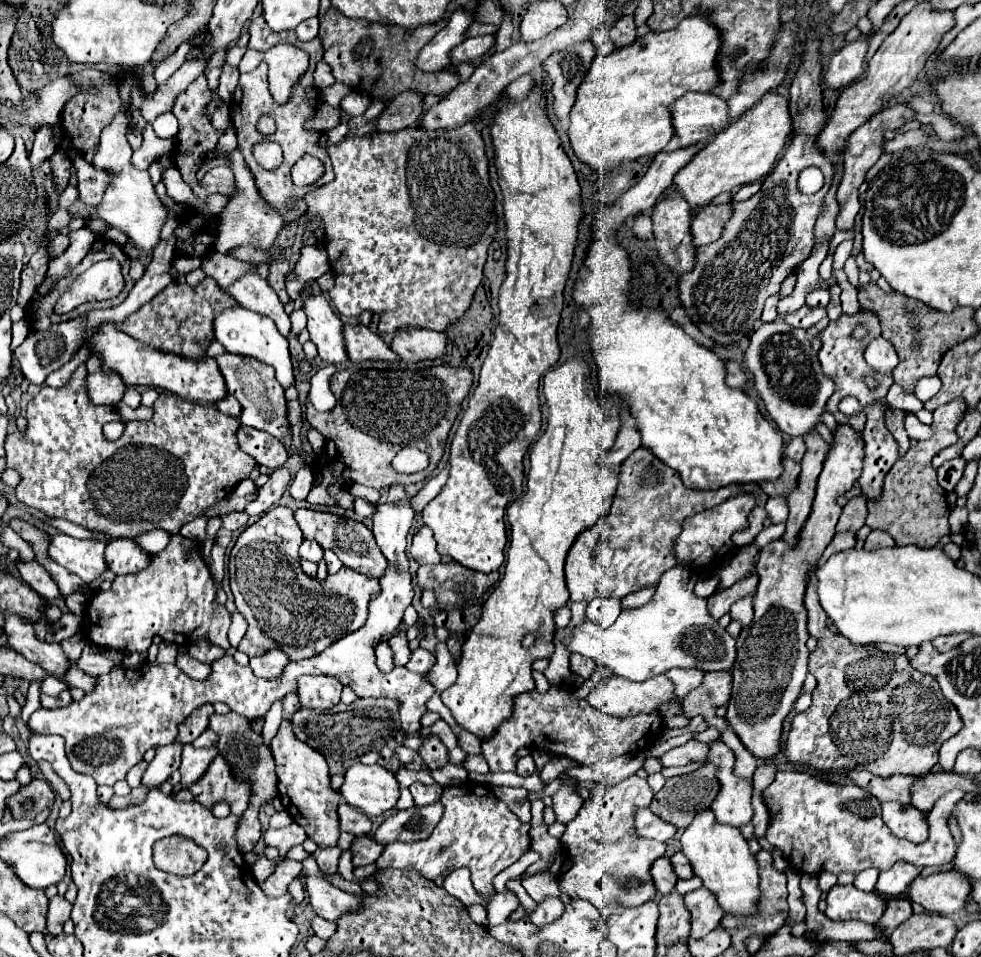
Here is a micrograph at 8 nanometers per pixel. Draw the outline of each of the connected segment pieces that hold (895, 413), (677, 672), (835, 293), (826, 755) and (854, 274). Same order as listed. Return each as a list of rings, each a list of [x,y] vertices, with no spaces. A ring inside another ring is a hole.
[[[888,409],[886,411],[886,427],[888,431],[892,433],[892,437],[898,441],[898,449],[900,449],[900,455],[904,455],[910,447],[910,437],[904,429],[904,411],[900,409]]]
[[[668,669],[668,673],[664,675],[674,683],[674,695],[678,699],[682,699],[692,689],[696,689],[704,677],[704,673],[698,669]]]
[[[834,283],[830,287],[830,303],[828,303],[828,319],[834,321],[836,317],[841,316],[841,303],[840,303],[840,293],[841,289]]]
[[[810,573],[804,605],[808,609],[808,633],[818,639],[814,653],[808,659],[808,671],[818,679],[810,709],[792,719],[792,729],[786,741],[786,757],[792,763],[808,763],[820,771],[842,773],[844,769],[864,769],[880,777],[894,773],[926,775],[938,765],[940,745],[962,729],[962,719],[954,705],[942,695],[938,681],[926,673],[912,669],[908,659],[898,653],[884,653],[872,645],[852,645],[846,637],[832,633],[826,627],[826,613],[818,605],[816,575]]]
[[[852,255],[846,259],[844,271],[846,271],[846,275],[848,275],[848,281],[850,281],[854,287],[860,287],[860,283],[858,283],[858,267],[856,267],[856,259],[854,259]]]

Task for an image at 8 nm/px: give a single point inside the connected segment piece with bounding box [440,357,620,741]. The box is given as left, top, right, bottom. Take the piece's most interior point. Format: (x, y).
(567, 491)

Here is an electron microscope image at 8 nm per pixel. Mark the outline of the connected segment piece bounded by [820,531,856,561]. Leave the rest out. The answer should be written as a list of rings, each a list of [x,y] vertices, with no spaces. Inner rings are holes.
[[[854,531],[836,533],[834,539],[832,539],[832,543],[826,547],[826,551],[824,551],[824,555],[822,555],[820,561],[828,559],[830,555],[834,555],[834,553],[838,553],[838,551],[848,551],[848,549],[852,549],[854,545],[856,545],[856,533],[854,533]]]

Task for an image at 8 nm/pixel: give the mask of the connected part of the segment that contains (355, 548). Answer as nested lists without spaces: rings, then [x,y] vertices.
[[[298,509],[296,511],[296,521],[302,529],[304,539],[316,539],[320,543],[322,549],[332,549],[346,567],[356,569],[364,575],[370,577],[380,577],[386,569],[386,557],[382,555],[382,551],[378,549],[372,531],[364,525],[358,523],[354,519],[346,519],[346,517],[338,517],[332,513],[322,513],[322,511],[310,511],[310,509]]]

